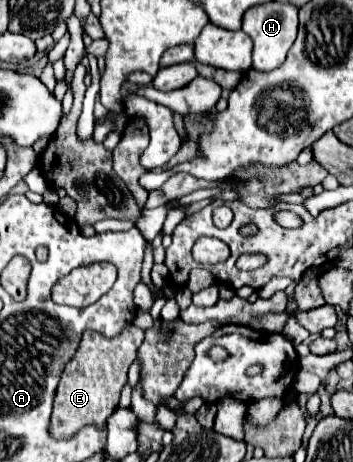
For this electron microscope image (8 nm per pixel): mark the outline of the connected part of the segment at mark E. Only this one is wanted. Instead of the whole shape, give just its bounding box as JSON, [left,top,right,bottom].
[49,326,143,436]

